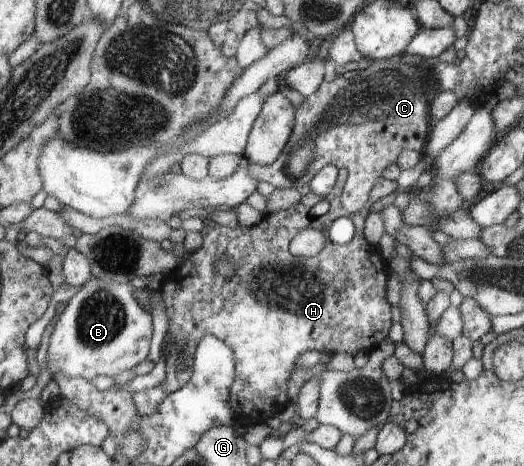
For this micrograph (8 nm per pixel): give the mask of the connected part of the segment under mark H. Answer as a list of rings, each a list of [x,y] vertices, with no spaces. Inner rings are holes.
[[[340,168],[336,183],[325,196],[309,191],[296,205],[292,205],[286,210],[264,215],[260,223],[254,227],[238,225],[236,228],[229,228],[217,225],[205,227],[201,231],[202,247],[196,252],[192,252],[174,273],[170,273],[164,278],[160,289],[169,319],[166,343],[164,344],[167,376],[155,388],[135,393],[135,404],[138,406],[141,416],[151,416],[160,403],[166,399],[166,396],[188,383],[193,372],[191,365],[195,349],[198,347],[199,341],[207,335],[220,338],[235,351],[235,383],[231,385],[230,389],[230,405],[235,412],[235,421],[247,427],[263,424],[278,415],[278,411],[282,411],[282,407],[286,403],[290,403],[286,397],[286,381],[290,377],[290,371],[296,365],[296,355],[316,349],[321,352],[328,351],[332,355],[348,353],[355,357],[360,351],[368,351],[390,336],[390,329],[393,326],[392,315],[390,315],[392,307],[388,305],[388,299],[386,299],[386,283],[388,283],[390,265],[378,253],[378,248],[372,247],[364,237],[364,219],[369,214],[368,210],[350,213],[342,205],[342,193],[347,174],[346,168]],[[322,200],[330,203],[328,212],[323,216],[310,216],[308,214],[310,209]],[[338,218],[348,218],[354,222],[355,234],[348,243],[337,244],[328,237],[330,225]],[[306,228],[323,231],[324,235],[328,237],[326,245],[318,255],[296,256],[290,250],[290,243],[299,231]],[[219,260],[226,260],[234,264],[234,275],[224,277],[221,273],[215,272]],[[176,338],[185,341],[182,354],[174,352],[173,341]],[[183,360],[186,366],[179,371],[179,363]]]

